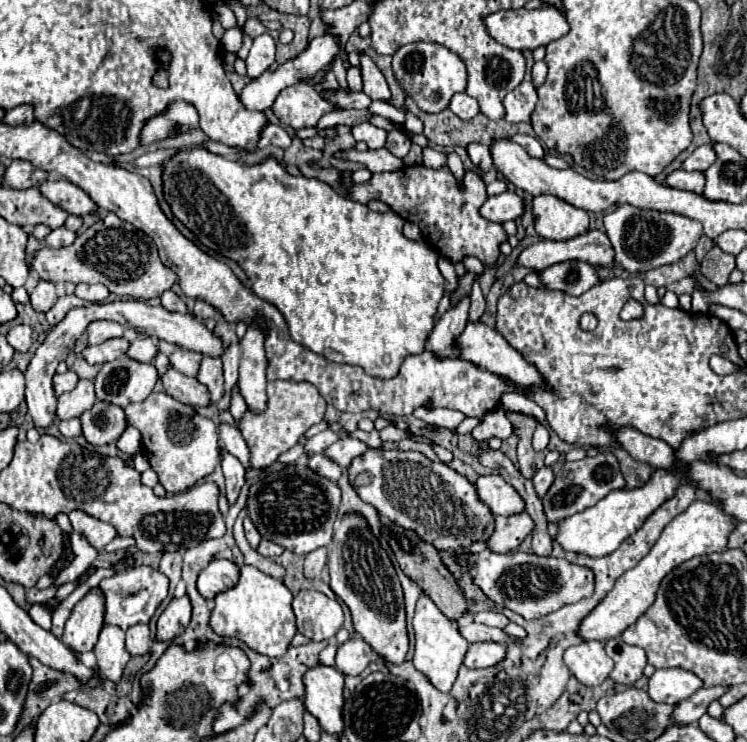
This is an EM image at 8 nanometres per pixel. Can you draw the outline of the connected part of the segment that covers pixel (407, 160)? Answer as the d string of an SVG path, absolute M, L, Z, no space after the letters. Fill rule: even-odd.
M412 143L411 149L403 159L403 162L406 167L422 164L422 148L419 145Z

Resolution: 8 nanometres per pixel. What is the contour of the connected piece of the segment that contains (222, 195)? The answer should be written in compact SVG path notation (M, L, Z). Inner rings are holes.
M189 147L189 149L179 149L173 157L169 157L161 165L161 169L163 169L163 175L161 175L163 195L165 195L165 201L169 203L173 215L195 237L199 237L199 241L207 249L211 249L211 251L215 251L215 253L219 253L223 257L229 257L235 263L239 263L239 267L249 277L251 291L257 297L265 299L267 303L275 305L283 313L295 343L305 345L307 349L327 357L329 361L359 365L369 375L381 377L381 379L395 377L397 371L399 371L401 361L407 355L415 355L415 353L421 353L425 349L425 341L427 341L427 337L429 337L429 333L431 333L431 329L435 325L433 315L435 315L437 303L439 303L439 299L443 297L443 291L445 291L445 279L443 279L443 275L439 273L439 267L437 267L437 253L425 241L409 241L407 237L403 237L403 223L405 221L397 213L393 213L393 211L375 213L367 205L361 205L357 201L347 199L345 195L339 195L333 187L329 187L327 183L323 183L319 179L293 177L293 175L287 173L285 163L277 161L275 157L267 157L265 161L261 161L257 165L247 165L247 163L241 163L241 161L225 159L223 155L215 155L215 153L207 151L205 147Z

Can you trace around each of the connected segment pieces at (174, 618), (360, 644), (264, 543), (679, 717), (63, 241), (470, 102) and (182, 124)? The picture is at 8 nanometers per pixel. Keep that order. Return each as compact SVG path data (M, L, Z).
M189 597L171 599L167 609L161 613L157 621L157 641L171 641L181 635L191 621L191 603Z
M355 635L349 641L345 641L343 645L339 645L335 663L343 675L357 677L365 671L365 667L373 661L373 657L375 657L375 653L373 653L371 645L365 643L359 635Z
M261 539L261 543L259 543L257 551L259 551L263 557L273 559L273 557L277 557L277 555L281 555L281 553L283 553L283 547L277 547L277 543L269 543L267 539Z
M711 687L711 689L699 689L697 693L693 693L689 699L683 699L681 703L675 705L671 719L675 723L689 723L689 725L697 725L699 717L707 711L707 705L721 697L727 691L727 687Z
M59 227L59 229L53 229L43 239L43 245L47 245L47 247L65 247L65 245L71 245L73 241L75 241L75 233L67 231L65 227Z
M455 93L453 99L451 99L449 109L451 109L457 117L461 117L461 119L471 119L471 117L475 117L475 115L479 113L477 101L475 101L473 97L469 97L467 93Z
M173 101L165 113L155 115L153 119L147 119L141 127L139 139L141 145L151 145L157 141L163 141L177 133L187 133L189 129L199 127L199 115L197 109L191 103L185 101Z

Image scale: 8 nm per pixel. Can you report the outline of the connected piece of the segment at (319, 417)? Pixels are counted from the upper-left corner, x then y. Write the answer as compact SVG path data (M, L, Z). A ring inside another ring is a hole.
M269 381L267 383L267 411L261 415L245 413L243 419L237 423L239 431L243 433L245 441L251 449L251 467L267 467L277 461L281 453L297 445L297 441L303 437L303 433L311 427L323 421L325 417L325 399L313 387L311 383L291 383L291 381Z

